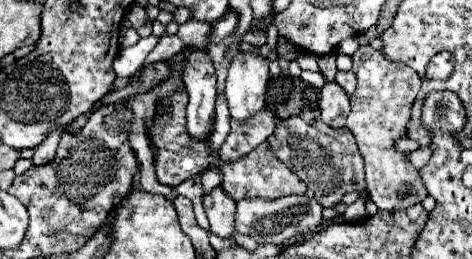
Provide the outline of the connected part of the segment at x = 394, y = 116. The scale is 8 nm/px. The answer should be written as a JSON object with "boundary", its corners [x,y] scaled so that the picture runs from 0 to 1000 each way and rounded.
{"boundary":[[[761,178],[748,208],[748,278],[761,332],[744,363],[744,432],[731,486],[752,525],[765,602],[773,610],[773,703],[786,772],[803,811],[867,803],[896,780],[905,764],[905,734],[883,680],[883,649],[875,649],[850,587],[833,579],[833,541],[858,525],[858,479],[892,332],[888,286],[858,247],[824,239],[807,193],[790,193],[786,178]]]}

